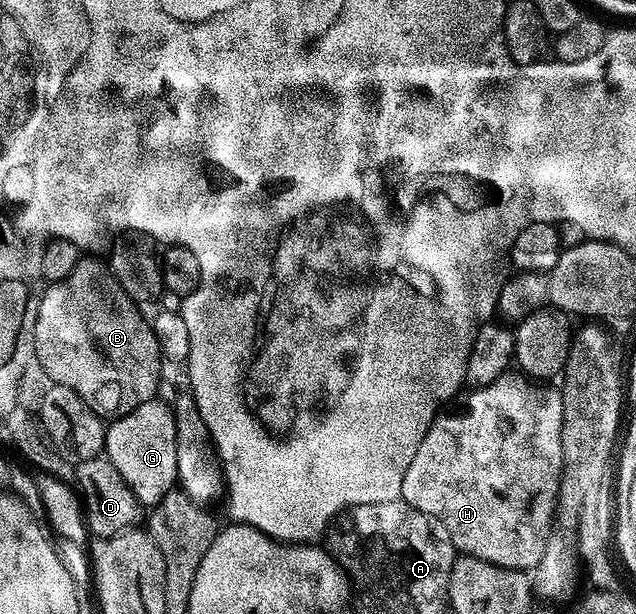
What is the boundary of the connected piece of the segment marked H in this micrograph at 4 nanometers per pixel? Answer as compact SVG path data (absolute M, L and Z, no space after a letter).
M510 370L499 378L495 378L495 382L491 382L487 386L472 389L462 408L457 408L454 412L442 410L437 413L427 434L423 434L423 442L419 442L419 450L415 450L415 458L411 458L411 466L407 466L407 474L403 474L401 499L411 506L415 506L415 510L428 516L430 521L436 522L439 528L439 523L441 523L442 529L440 528L440 531L462 556L474 556L500 568L516 568L518 570L531 570L539 562L543 547L542 541L540 539L537 541L537 527L541 524L541 511L549 503L551 505L554 503L561 475L561 409L554 401L553 404L549 401L548 394L541 388L544 387L540 383L534 382L530 377Z

